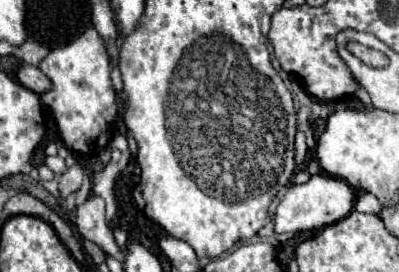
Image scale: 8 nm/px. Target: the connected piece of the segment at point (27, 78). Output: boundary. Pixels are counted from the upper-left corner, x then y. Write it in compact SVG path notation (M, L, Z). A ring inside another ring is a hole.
M22 63L18 69L16 69L16 79L20 85L32 89L34 93L44 93L46 89L50 89L50 79L46 75L42 75L42 71L36 67L36 65L26 65Z

